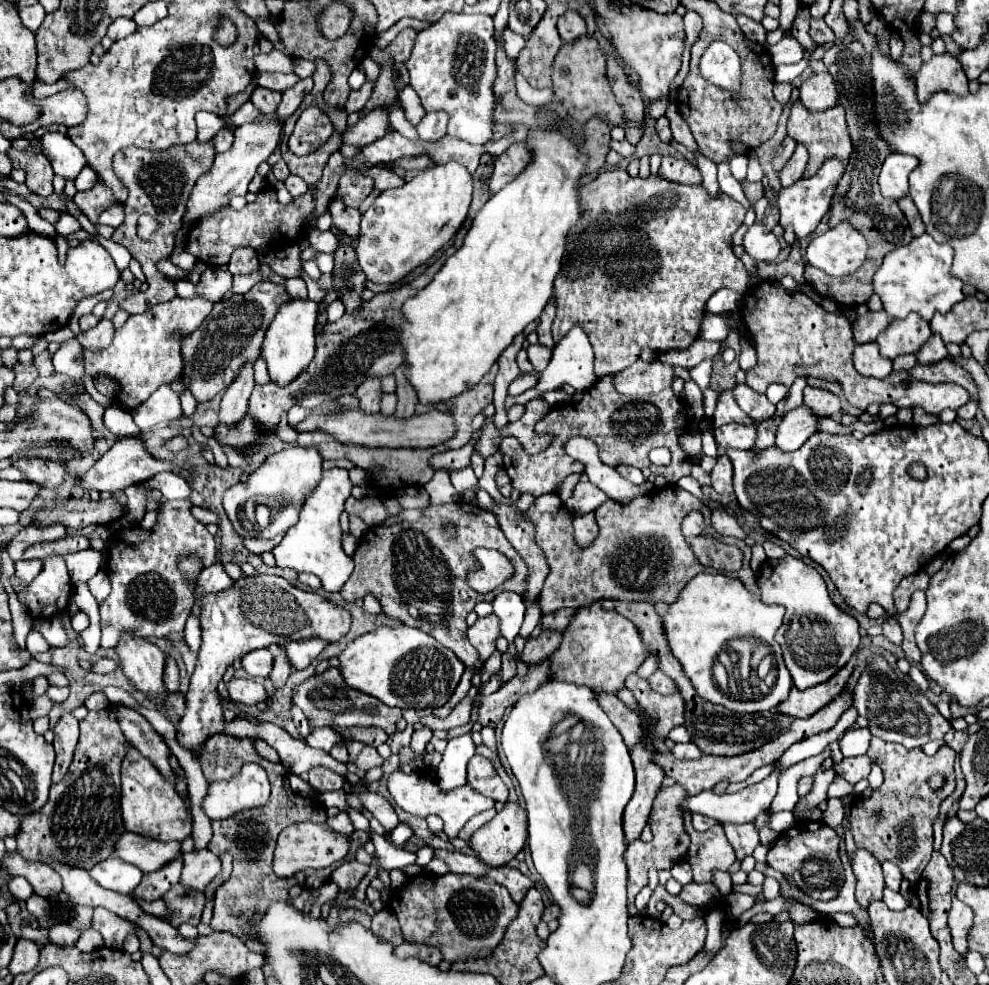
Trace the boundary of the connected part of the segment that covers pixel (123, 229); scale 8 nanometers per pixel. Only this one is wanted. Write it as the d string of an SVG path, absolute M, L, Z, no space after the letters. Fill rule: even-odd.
M197 141L189 145L173 145L165 151L119 151L115 153L115 159L113 159L115 175L127 187L129 197L125 201L125 221L115 229L113 241L123 245L133 255L133 259L141 263L141 269L149 281L147 291L143 291L141 295L129 295L125 301L119 303L119 307L125 309L127 313L131 315L143 313L157 303L165 303L177 297L175 281L167 279L167 275L161 275L161 271L157 269L157 263L171 255L175 247L175 235L183 223L187 199L197 179L211 169L213 159L215 159L215 151L211 143L197 143ZM141 213L153 215L163 225L163 229L157 235L153 235L151 241L143 241L137 237L137 215Z

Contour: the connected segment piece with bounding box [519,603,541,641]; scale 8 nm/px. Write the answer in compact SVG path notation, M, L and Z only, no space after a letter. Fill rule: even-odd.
M535 603L535 605L527 607L527 611L525 611L525 623L523 623L521 631L519 631L519 635L521 635L525 641L529 639L531 631L533 631L533 629L535 629L535 625L539 623L539 619L541 619L541 609L539 609L539 603Z

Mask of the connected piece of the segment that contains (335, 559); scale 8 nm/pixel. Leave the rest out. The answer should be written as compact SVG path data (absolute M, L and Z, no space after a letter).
M333 467L323 471L321 481L301 507L299 521L287 529L283 541L271 551L279 567L289 567L295 571L307 571L317 575L325 591L339 591L345 585L345 581L351 577L353 571L353 559L345 555L341 547L339 515L345 499L351 495L351 487L353 485L349 481L347 469Z

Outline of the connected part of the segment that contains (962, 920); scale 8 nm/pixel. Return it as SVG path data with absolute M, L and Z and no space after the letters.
M953 897L953 907L951 907L951 915L949 915L949 929L953 935L953 945L955 949L965 955L967 953L967 931L973 923L973 913L971 907L967 907L963 901L959 901L957 897Z

